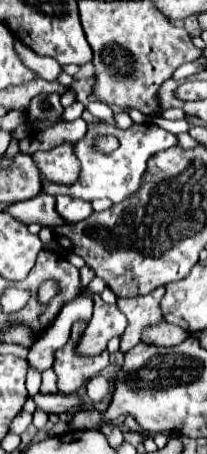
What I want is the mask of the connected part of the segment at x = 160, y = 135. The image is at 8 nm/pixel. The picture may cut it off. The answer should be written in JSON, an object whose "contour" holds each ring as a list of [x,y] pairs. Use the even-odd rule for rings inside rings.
{"contour":[[[144,122],[144,124],[132,124],[128,130],[120,130],[116,126],[110,124],[96,124],[88,128],[88,134],[84,140],[76,142],[76,156],[82,162],[82,172],[76,184],[72,186],[58,186],[58,184],[50,184],[44,180],[44,192],[48,194],[68,194],[72,198],[82,198],[86,202],[92,202],[96,198],[108,198],[114,204],[124,202],[126,198],[134,196],[140,186],[142,186],[142,174],[146,170],[146,162],[150,156],[154,156],[160,150],[178,146],[178,138],[162,128],[158,128],[156,124]],[[98,136],[114,136],[120,146],[116,148],[116,156],[104,156],[98,148],[96,148],[96,138]]]}

